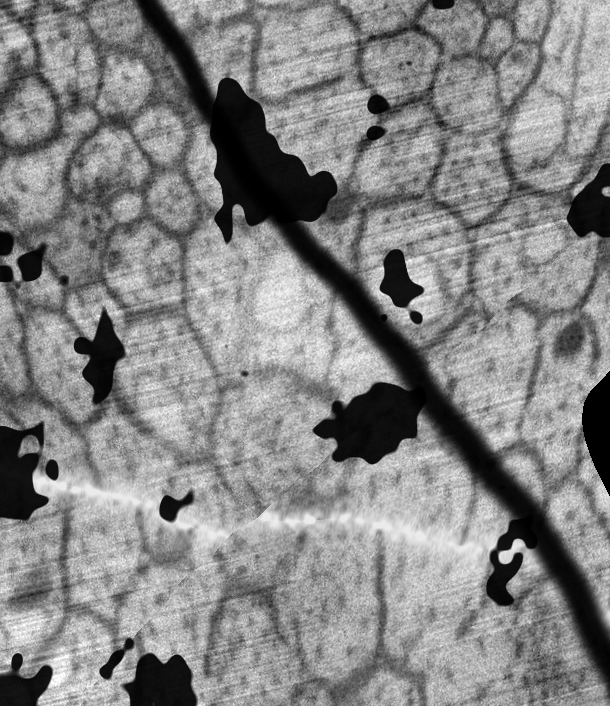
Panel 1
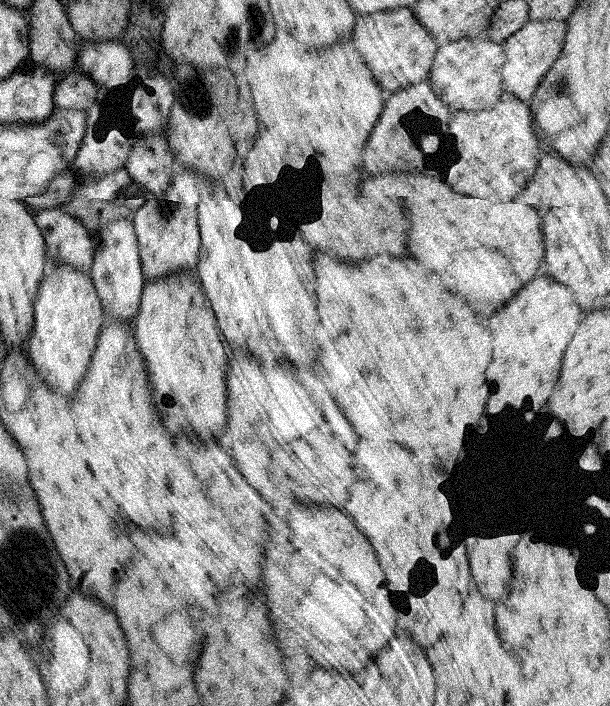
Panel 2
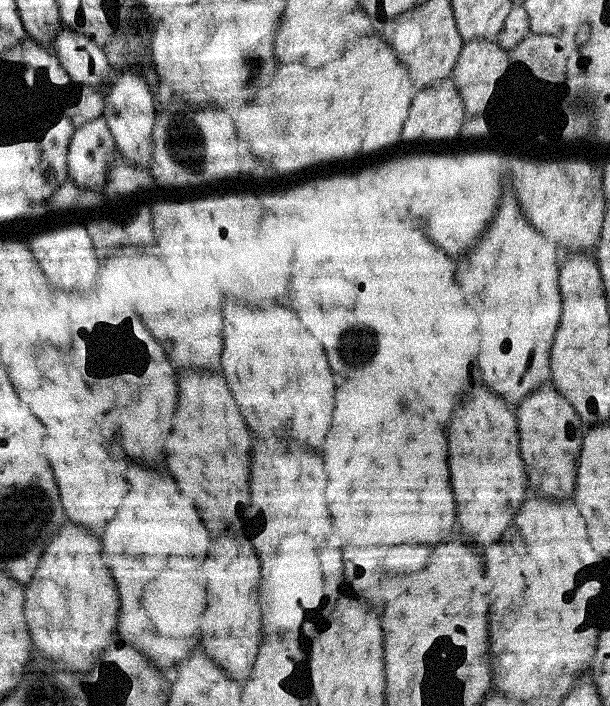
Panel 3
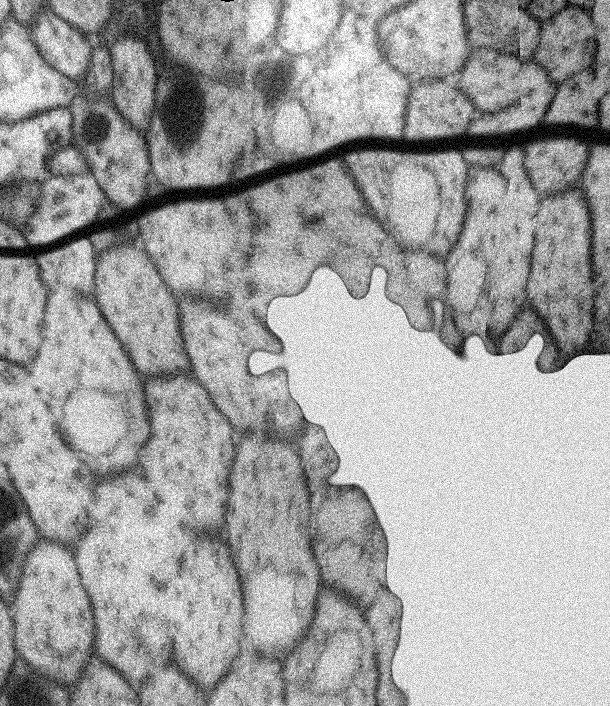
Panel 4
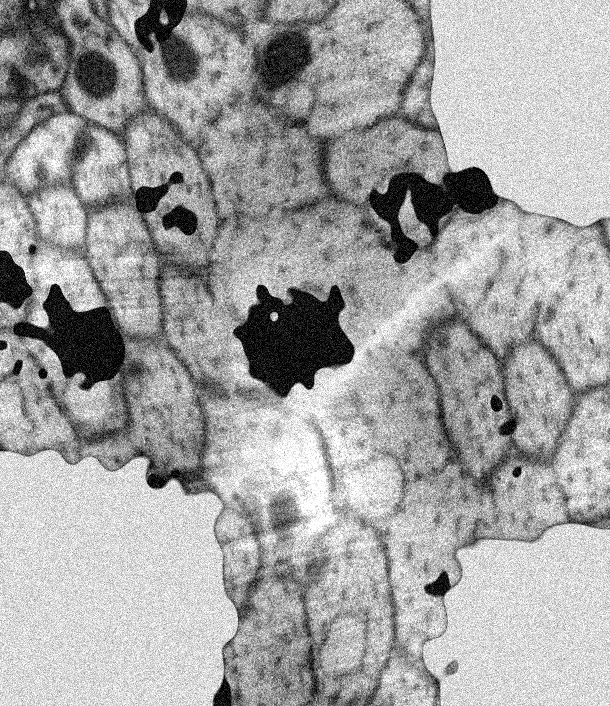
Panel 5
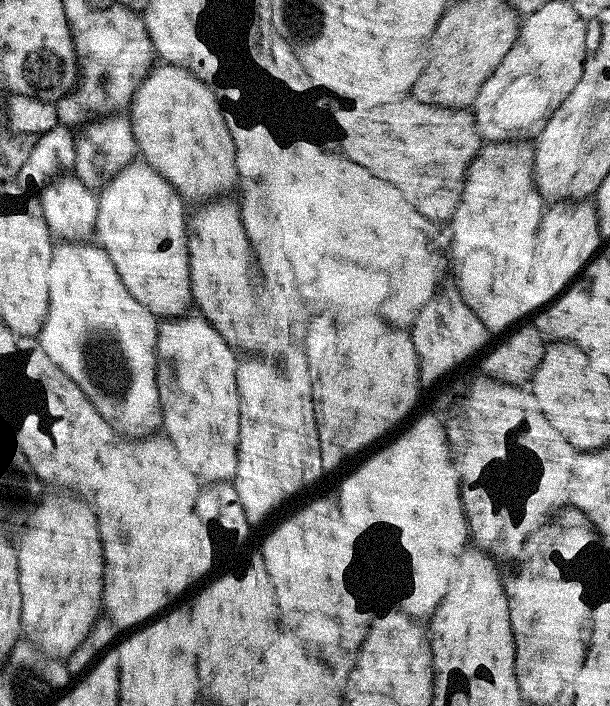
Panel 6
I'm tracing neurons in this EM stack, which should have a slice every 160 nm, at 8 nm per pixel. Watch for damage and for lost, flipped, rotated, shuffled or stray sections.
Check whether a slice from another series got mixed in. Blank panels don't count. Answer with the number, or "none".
none

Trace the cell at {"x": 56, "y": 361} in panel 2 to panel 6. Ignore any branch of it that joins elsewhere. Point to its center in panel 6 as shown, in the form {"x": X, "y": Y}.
{"x": 3, "y": 235}

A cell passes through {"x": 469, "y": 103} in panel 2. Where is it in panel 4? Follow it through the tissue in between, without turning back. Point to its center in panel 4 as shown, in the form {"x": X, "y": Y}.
{"x": 495, "y": 80}

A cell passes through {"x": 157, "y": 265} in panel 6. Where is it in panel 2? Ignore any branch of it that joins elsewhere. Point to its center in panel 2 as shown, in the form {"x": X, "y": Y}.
{"x": 174, "y": 325}

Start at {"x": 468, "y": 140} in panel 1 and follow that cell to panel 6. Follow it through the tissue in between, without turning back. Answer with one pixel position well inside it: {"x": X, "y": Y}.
{"x": 554, "y": 44}

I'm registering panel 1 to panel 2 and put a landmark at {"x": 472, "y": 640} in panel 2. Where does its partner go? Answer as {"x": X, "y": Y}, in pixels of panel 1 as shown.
{"x": 485, "y": 616}

